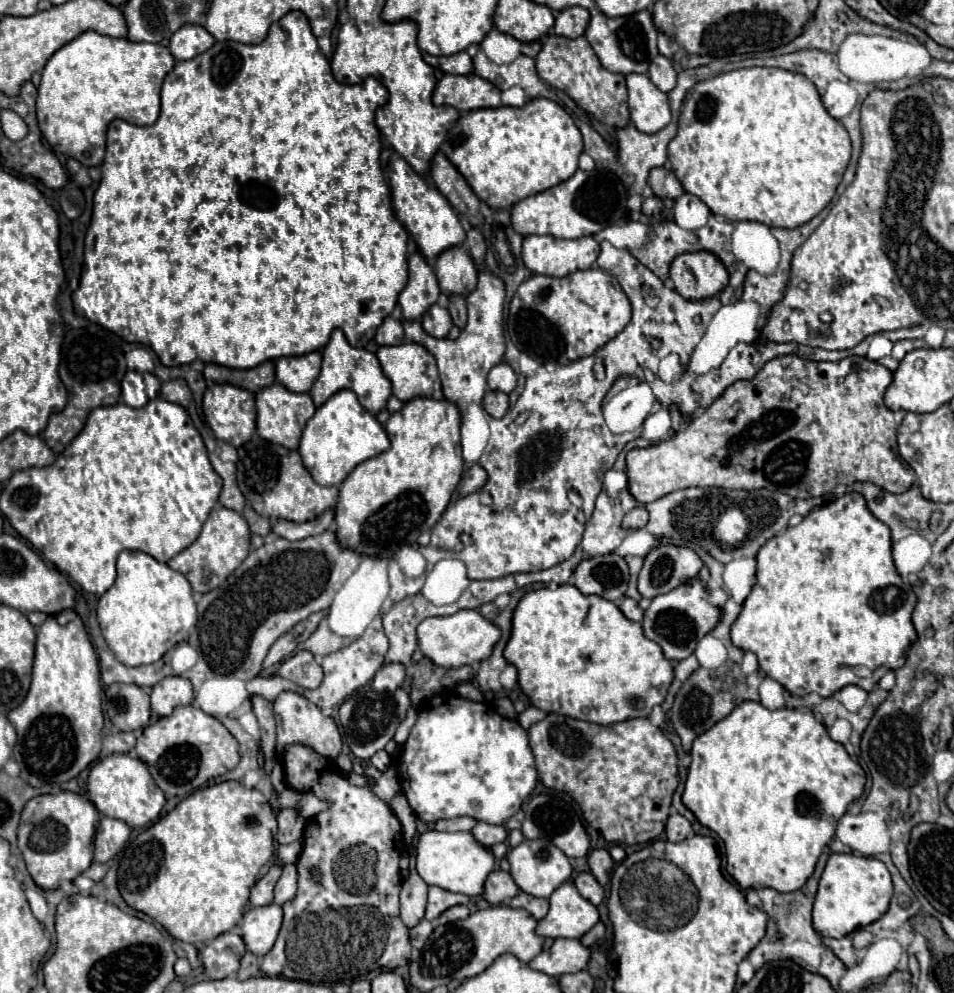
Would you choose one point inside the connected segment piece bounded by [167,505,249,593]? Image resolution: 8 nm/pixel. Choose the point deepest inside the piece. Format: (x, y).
(223, 543)

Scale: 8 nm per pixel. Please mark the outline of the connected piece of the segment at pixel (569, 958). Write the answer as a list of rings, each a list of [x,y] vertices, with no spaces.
[[[555,939],[551,949],[541,951],[535,959],[529,961],[529,967],[551,977],[559,977],[585,969],[589,955],[589,949],[583,947],[579,939]]]

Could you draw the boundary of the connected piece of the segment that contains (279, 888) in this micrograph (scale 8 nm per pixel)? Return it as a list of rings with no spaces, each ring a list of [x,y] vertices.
[[[285,865],[283,873],[275,885],[275,905],[283,905],[287,901],[291,901],[297,893],[297,869],[295,865]]]

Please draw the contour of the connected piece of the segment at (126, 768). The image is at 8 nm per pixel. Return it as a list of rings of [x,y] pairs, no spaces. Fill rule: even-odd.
[[[113,753],[91,765],[87,791],[89,799],[101,815],[123,819],[129,827],[143,827],[147,823],[157,821],[165,805],[165,795],[155,785],[155,779],[151,777],[147,765],[143,765],[143,761],[131,757],[129,753]]]

